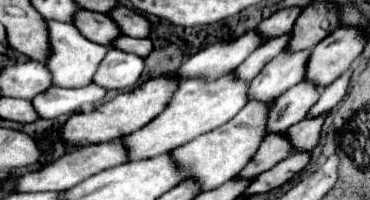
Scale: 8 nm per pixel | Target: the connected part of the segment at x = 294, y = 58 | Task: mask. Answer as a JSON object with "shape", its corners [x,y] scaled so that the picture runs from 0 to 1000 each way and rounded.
{"shape":[[[768,250],[762,280],[730,300],[708,360],[676,410],[676,500],[741,500],[827,380],[827,320],[843,250],[816,260],[778,260]]]}

